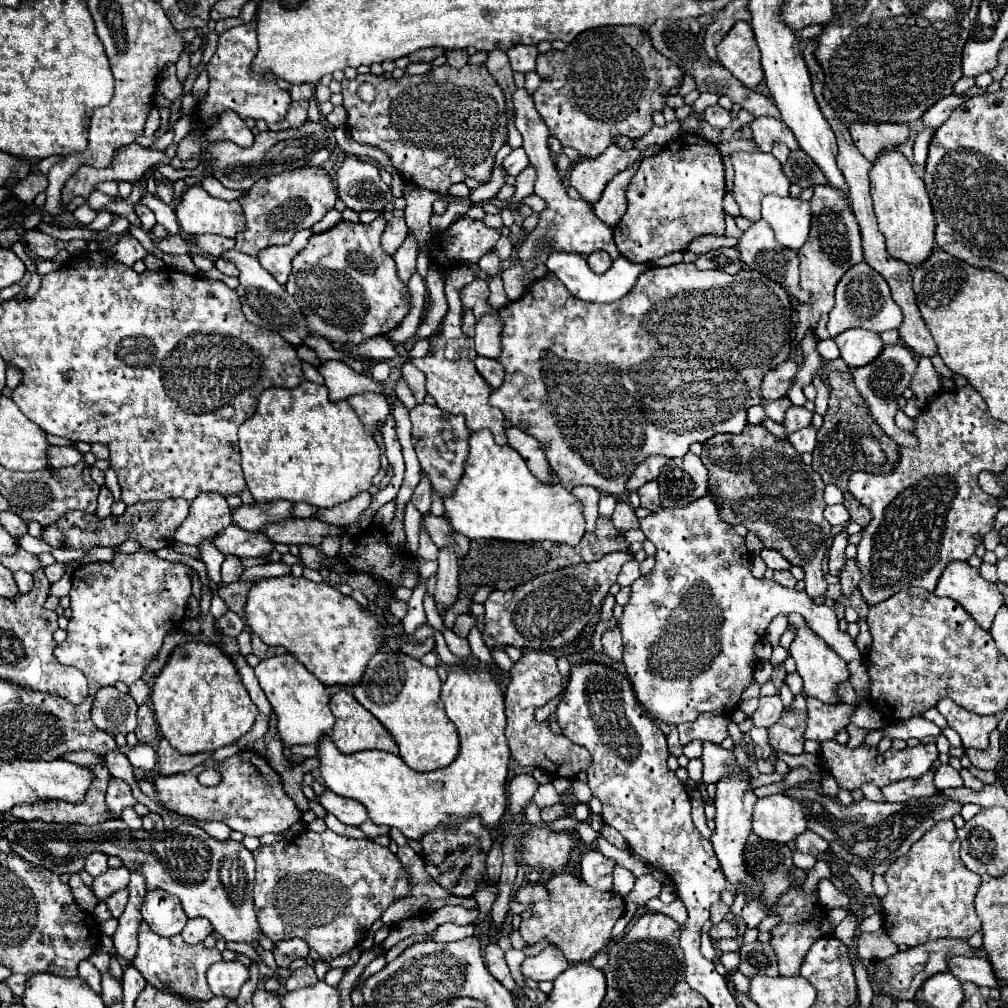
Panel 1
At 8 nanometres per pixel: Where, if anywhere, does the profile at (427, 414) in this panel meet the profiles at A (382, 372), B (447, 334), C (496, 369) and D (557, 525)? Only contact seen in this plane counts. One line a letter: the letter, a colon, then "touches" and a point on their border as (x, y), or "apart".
A: apart
B: touches (455, 414)
C: apart
D: touches (463, 467)

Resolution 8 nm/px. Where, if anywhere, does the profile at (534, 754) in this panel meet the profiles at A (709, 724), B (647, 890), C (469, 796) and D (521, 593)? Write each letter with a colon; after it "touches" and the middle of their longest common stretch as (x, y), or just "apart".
A: apart
B: apart
C: touches (506, 724)
D: touches (536, 650)

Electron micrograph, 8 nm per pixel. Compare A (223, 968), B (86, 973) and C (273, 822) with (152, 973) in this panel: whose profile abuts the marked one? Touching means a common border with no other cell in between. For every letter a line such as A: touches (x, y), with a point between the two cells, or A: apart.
A: touches (206, 978)
B: apart
C: apart

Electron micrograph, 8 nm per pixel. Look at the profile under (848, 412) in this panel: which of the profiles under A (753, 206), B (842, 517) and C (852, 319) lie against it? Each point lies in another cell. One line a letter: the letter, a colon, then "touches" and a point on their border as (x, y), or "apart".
A: apart
B: touches (847, 510)
C: apart

